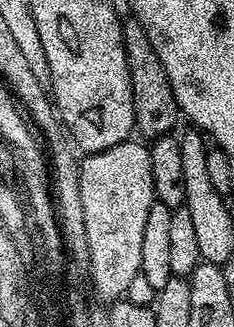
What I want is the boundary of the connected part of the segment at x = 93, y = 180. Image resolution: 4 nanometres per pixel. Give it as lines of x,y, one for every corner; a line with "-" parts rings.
128,140
121,144
113,144
113,148
105,148
96,154
87,154
81,161
81,208
85,211
85,240
89,244
89,271
91,270
91,282
95,285
95,294
104,298
107,304
122,299
127,293
133,276
140,274
141,268
141,239
145,233
145,219
149,217
149,208
155,202
155,189
153,188
153,168
151,167
151,151
142,141

